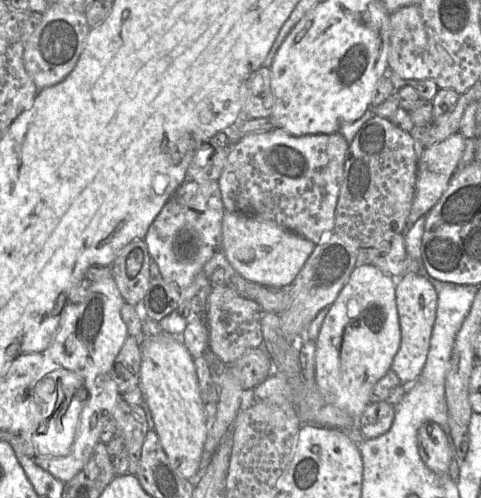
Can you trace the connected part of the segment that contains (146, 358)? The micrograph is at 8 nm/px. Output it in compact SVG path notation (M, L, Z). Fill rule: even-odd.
M163 332L145 336L139 346L138 387L151 412L154 430L172 467L181 477L189 479L198 470L208 433L208 418L200 396L194 358L182 343L181 335Z

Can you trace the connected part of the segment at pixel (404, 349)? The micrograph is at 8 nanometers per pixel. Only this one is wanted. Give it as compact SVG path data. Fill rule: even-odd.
M419 273L396 279L396 304L401 328L401 344L392 363L392 370L407 387L420 376L430 349L437 315L438 290L430 280Z

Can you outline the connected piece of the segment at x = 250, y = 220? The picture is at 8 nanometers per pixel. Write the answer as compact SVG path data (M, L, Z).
M224 209L220 250L236 273L250 282L271 288L287 288L314 248L313 242L272 221Z

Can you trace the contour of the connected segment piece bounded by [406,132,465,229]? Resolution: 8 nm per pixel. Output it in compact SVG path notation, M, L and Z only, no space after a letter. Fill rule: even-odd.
M457 132L442 142L429 145L419 157L416 174L416 192L406 221L406 229L410 229L419 217L426 215L439 201L457 170L464 149L465 138L460 132Z

